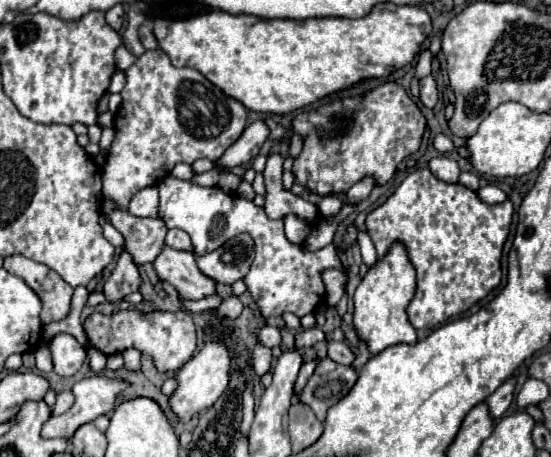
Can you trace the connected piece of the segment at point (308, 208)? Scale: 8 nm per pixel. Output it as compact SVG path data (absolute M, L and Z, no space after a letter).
M270 154L268 156L266 168L264 168L264 184L266 184L264 212L266 212L266 216L276 220L276 218L284 218L288 214L298 214L300 218L308 220L310 224L320 222L318 210L314 204L306 202L304 198L300 198L300 196L296 196L284 188L282 164L284 164L282 154Z

